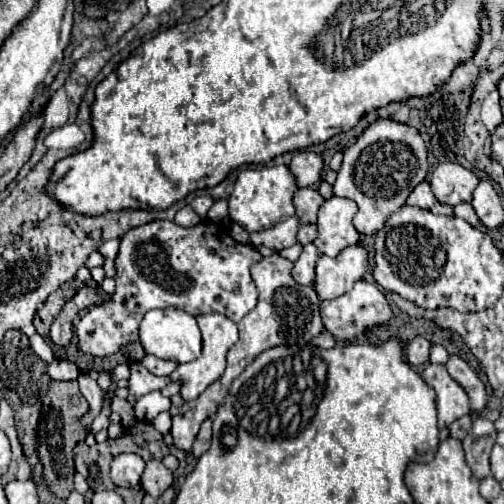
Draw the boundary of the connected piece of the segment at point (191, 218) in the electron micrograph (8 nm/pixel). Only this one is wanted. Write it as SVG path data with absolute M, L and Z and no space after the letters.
M186 205L186 207L182 207L182 209L176 213L176 219L174 219L174 221L176 221L178 225L182 225L182 227L190 227L190 225L194 225L194 223L200 223L202 217L196 215L190 205Z

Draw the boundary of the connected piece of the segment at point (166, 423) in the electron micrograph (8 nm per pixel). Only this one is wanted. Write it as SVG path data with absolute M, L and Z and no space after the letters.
M166 411L152 419L152 425L154 425L162 435L170 433L170 423L172 423L172 417L170 417L170 413L166 413Z

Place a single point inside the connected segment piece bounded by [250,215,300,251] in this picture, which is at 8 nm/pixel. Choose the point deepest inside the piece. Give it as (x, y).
(283, 235)

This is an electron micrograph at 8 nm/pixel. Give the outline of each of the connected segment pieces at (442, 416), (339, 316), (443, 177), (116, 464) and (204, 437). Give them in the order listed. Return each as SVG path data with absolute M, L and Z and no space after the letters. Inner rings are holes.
M428 365L422 371L422 379L434 387L436 391L436 407L438 407L438 429L450 427L456 419L470 413L468 395L464 389L448 375L444 365Z
M358 281L358 283L354 283L352 291L344 293L342 297L332 299L332 301L322 301L320 303L320 317L322 317L324 327L336 339L356 339L366 331L366 327L390 321L392 311L390 311L390 305L388 305L384 293L376 285L372 285L368 281Z
M446 161L434 169L430 185L440 203L458 205L462 201L472 201L472 191L478 185L478 177L460 163Z
M122 453L114 457L110 477L116 487L138 487L142 471L144 471L142 457L134 453Z
M206 419L200 427L200 433L192 445L192 455L198 459L200 455L204 455L210 449L210 441L212 441L212 419Z

